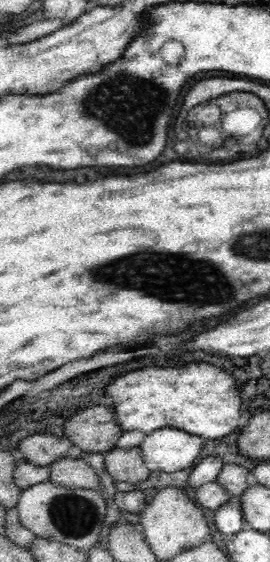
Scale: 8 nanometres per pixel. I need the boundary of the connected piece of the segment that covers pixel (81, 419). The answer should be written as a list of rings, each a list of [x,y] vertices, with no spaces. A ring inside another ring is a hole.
[[[93,405],[65,423],[67,439],[82,451],[108,453],[117,447],[124,430],[117,422],[115,405]]]

